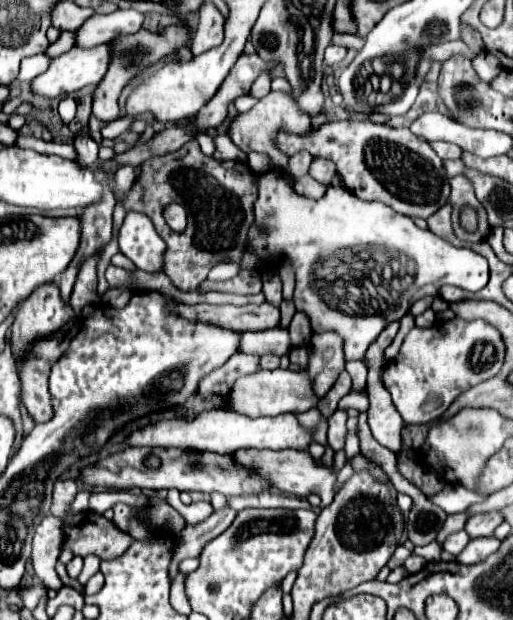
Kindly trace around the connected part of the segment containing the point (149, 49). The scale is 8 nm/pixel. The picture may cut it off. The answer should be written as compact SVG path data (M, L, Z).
M175 24L175 26L169 26L163 34L151 34L147 30L139 30L137 34L133 36L119 36L115 40L115 56L113 56L113 62L109 64L109 70L105 74L105 78L99 82L97 90L95 90L95 100L93 100L93 116L99 120L99 122L113 122L113 120L119 120L123 118L121 116L121 110L119 110L119 104L117 104L117 98L121 94L121 90L143 70L147 68L149 64L155 64L157 60L165 58L167 54L179 50L185 42L187 42L189 34L185 30L183 24Z

